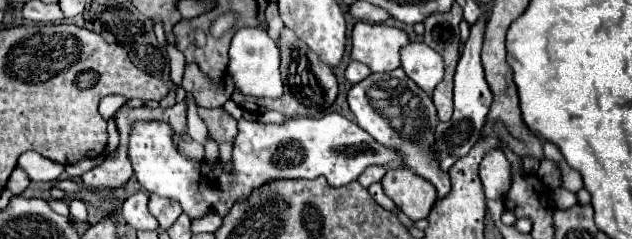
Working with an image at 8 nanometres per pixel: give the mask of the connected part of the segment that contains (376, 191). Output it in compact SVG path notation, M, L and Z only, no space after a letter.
M377 182L377 184L371 184L369 186L369 194L377 200L377 204L381 204L385 210L391 210L391 212L395 212L395 206L393 206L393 202L383 194L383 186Z

